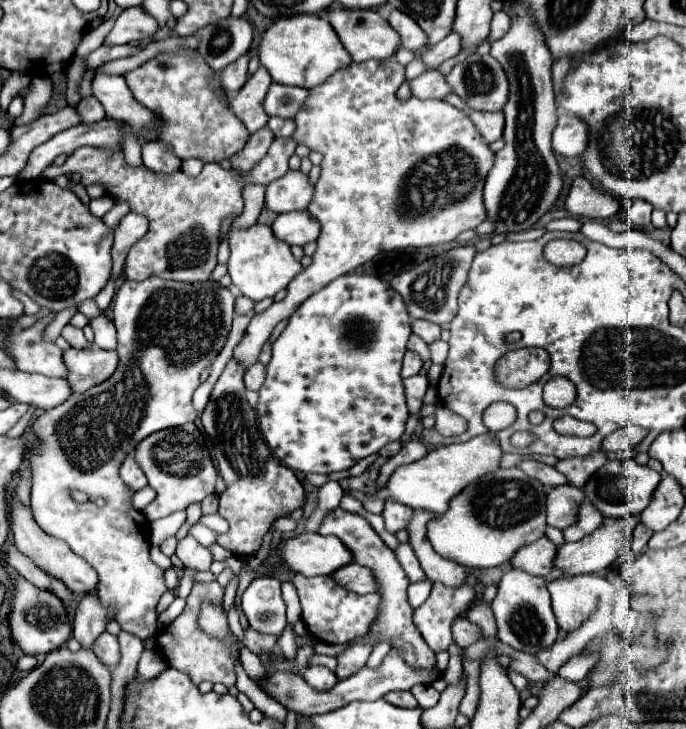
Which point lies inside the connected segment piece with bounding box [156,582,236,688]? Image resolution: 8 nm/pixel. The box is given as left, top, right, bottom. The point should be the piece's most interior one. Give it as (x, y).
(188, 649)

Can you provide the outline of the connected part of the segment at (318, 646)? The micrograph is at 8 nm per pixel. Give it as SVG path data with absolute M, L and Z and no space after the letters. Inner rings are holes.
M316 642L314 644L314 652L316 654L324 654L324 656L338 656L338 654L342 654L346 648L348 648L350 644L344 644L344 646L332 646L332 644L326 644L326 642Z

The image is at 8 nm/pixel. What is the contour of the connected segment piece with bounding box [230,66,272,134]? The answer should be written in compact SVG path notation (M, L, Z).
M260 66L248 78L248 82L242 86L242 90L236 96L232 96L232 100L230 100L232 112L236 114L236 118L240 118L244 122L244 126L248 128L250 134L254 134L262 126L266 126L266 122L268 122L262 102L264 102L264 96L268 92L270 84L272 84L272 78L270 78L268 70Z

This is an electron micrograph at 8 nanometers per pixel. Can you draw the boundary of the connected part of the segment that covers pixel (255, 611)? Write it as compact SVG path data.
M258 578L242 594L242 610L250 628L262 634L280 636L286 628L286 606L280 596L280 582Z

